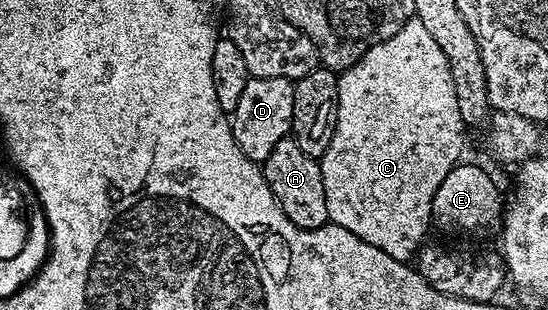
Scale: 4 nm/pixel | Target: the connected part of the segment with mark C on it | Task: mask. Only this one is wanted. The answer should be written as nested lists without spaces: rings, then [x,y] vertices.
[[[417,19],[406,21],[392,39],[376,43],[356,64],[341,70],[336,131],[332,143],[328,143],[328,151],[320,158],[329,220],[344,227],[344,231],[352,231],[364,243],[380,247],[392,259],[409,262],[427,240],[436,187],[463,160],[465,132],[444,51],[428,35],[424,24]]]

